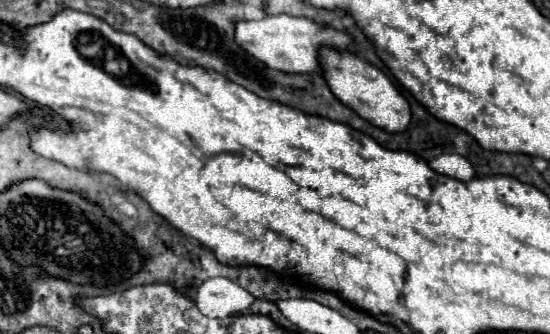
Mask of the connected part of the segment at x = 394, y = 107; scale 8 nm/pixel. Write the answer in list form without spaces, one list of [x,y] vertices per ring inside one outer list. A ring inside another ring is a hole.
[[[332,49],[320,51],[320,63],[324,63],[324,77],[328,79],[332,93],[344,105],[352,107],[362,119],[370,121],[372,125],[376,125],[388,133],[402,133],[408,129],[408,125],[412,121],[410,103],[378,67],[362,61],[354,53],[338,53]]]

